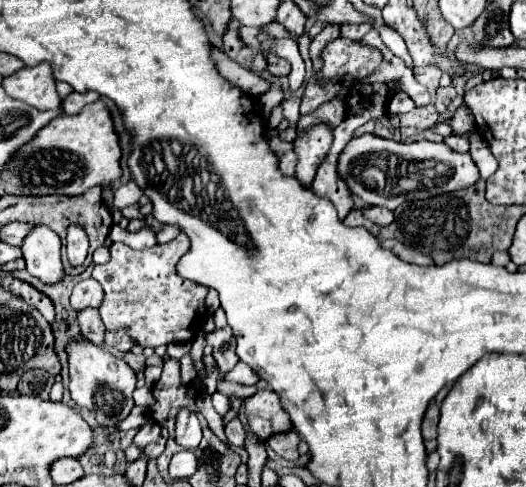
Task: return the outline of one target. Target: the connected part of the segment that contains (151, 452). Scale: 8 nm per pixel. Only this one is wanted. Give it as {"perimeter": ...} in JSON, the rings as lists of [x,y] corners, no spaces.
{"perimeter":[[[162,427],[162,433],[160,433],[160,437],[158,437],[158,441],[154,441],[154,443],[150,443],[150,445],[146,445],[146,449],[144,449],[144,453],[150,457],[150,459],[156,459],[162,451],[164,451],[164,445],[166,445],[166,439],[168,439],[168,429],[166,427]]]}

